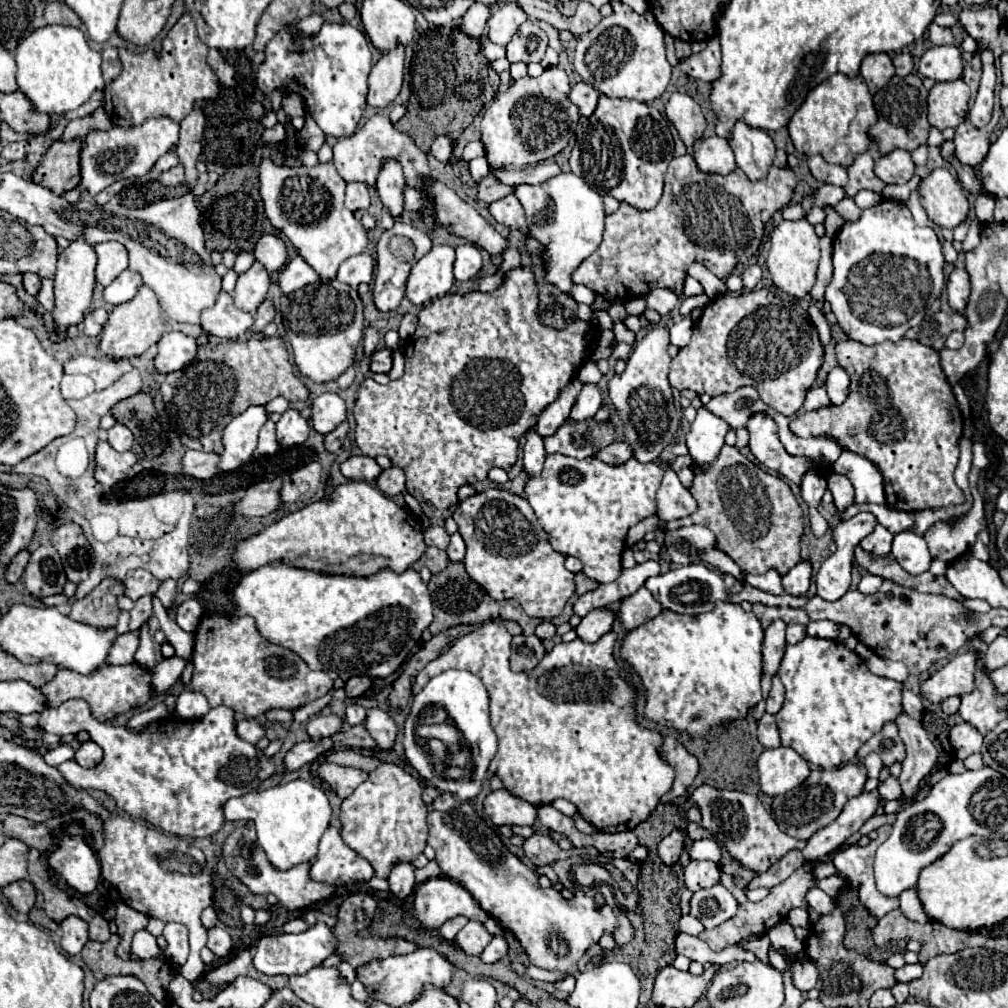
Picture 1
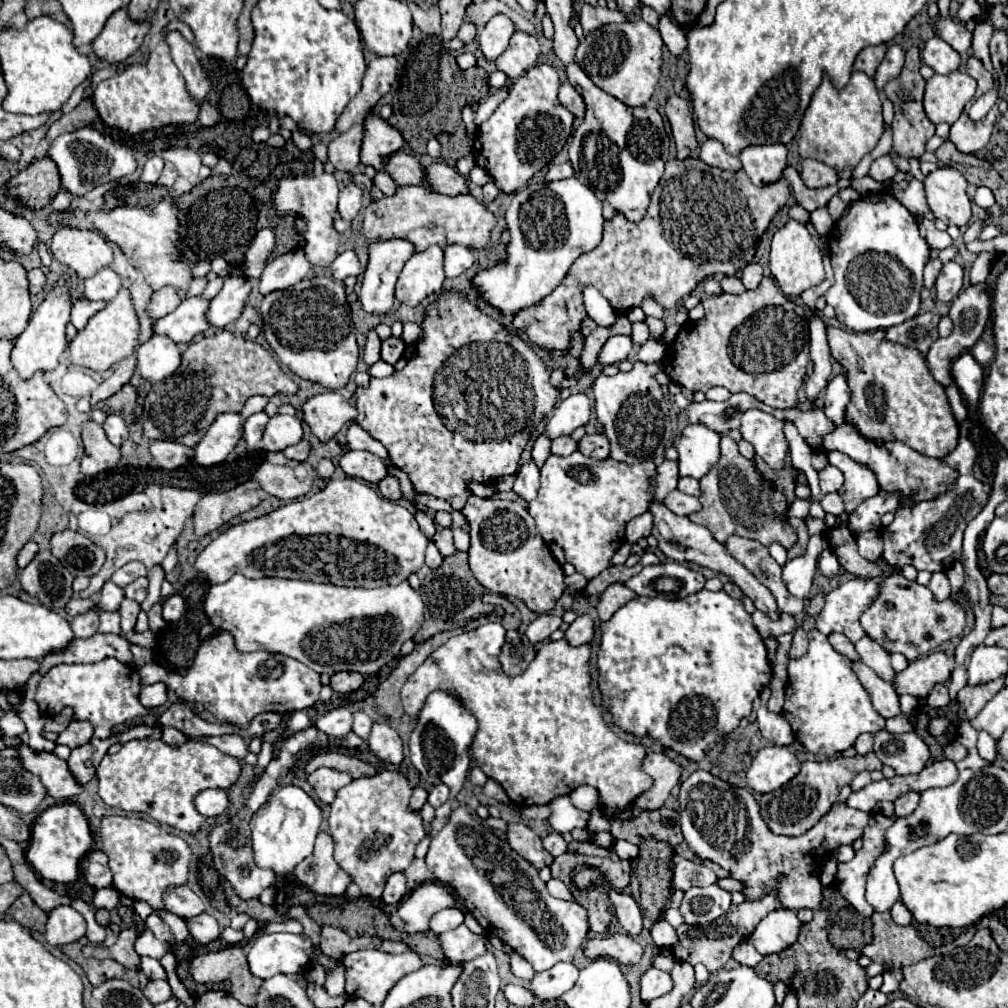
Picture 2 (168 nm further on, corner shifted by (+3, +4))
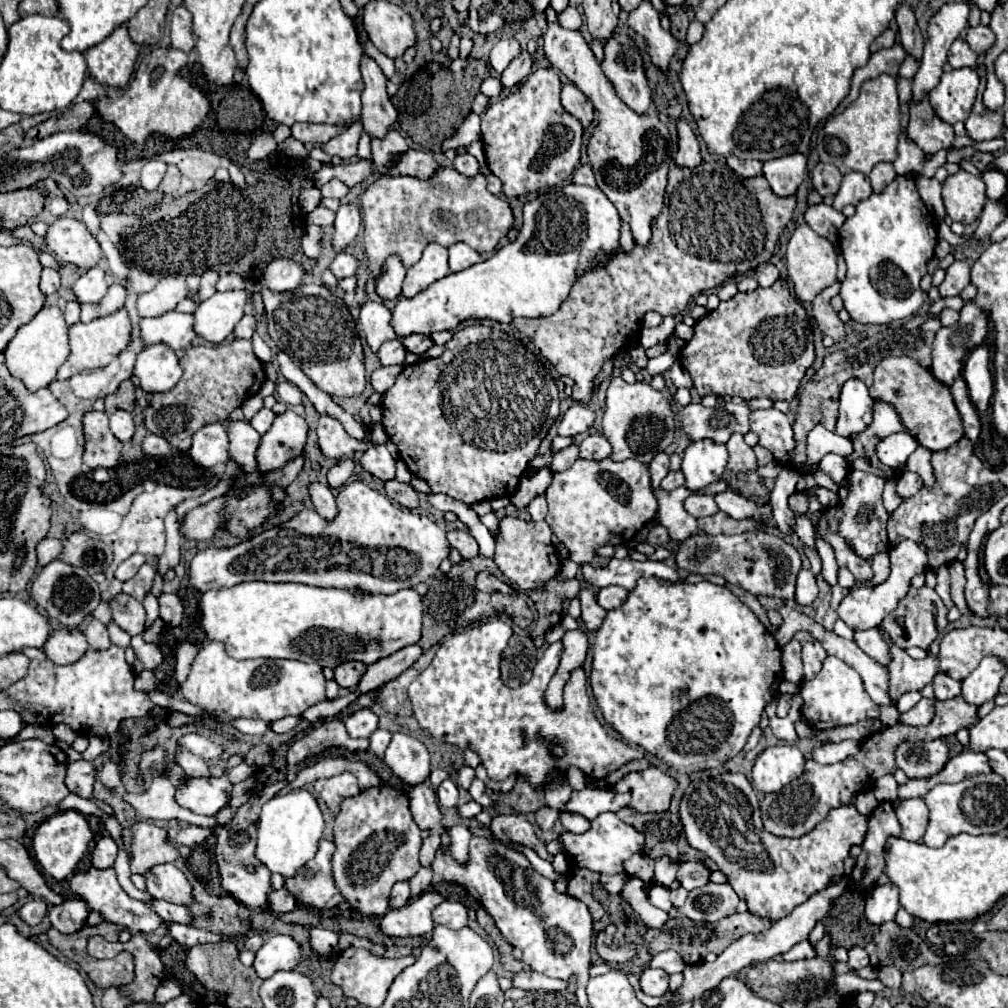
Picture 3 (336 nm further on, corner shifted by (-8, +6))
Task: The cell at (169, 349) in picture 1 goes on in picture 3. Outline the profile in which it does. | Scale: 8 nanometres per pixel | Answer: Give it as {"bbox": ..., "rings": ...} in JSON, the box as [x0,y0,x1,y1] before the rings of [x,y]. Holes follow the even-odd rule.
{"bbox":[134,345,182,391],"rings":[[[148,345],[136,359],[134,375],[144,391],[170,391],[182,377],[182,365],[168,345]]]}

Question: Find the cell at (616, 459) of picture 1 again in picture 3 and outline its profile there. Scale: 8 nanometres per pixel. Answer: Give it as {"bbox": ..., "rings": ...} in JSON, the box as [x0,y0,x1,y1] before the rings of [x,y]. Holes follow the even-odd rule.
{"bbox":[580,433,612,459],"rings":[[[600,433],[588,435],[580,443],[580,457],[584,457],[584,459],[606,459],[606,457],[610,457],[610,453],[612,453],[612,447],[610,447],[608,439]]]}

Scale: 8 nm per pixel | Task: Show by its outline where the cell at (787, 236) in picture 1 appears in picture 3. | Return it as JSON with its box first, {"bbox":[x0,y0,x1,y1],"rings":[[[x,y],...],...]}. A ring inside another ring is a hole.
{"bbox":[786,223,836,301],"rings":[[[806,223],[798,225],[788,241],[786,251],[788,279],[794,283],[794,293],[800,301],[814,301],[814,297],[836,281],[836,255],[828,239],[814,233]]]}

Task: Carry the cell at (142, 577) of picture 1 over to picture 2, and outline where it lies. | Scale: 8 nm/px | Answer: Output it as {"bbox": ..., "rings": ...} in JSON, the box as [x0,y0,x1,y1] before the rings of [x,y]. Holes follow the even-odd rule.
{"bbox":[111,561,147,587],"rings":[[[129,561],[129,563],[125,563],[121,569],[117,569],[117,571],[111,575],[111,581],[113,581],[115,585],[119,585],[119,587],[125,587],[125,585],[133,583],[137,577],[143,577],[143,575],[147,575],[145,565],[139,563],[139,561]]]}

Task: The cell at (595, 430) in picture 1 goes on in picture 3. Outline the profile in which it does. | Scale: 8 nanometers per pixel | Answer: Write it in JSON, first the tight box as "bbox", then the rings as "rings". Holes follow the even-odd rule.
{"bbox":[550,445,578,473],"rings":[[[570,445],[570,447],[566,447],[566,449],[556,453],[556,457],[554,457],[550,467],[552,467],[554,473],[558,473],[558,471],[568,469],[576,459],[578,459],[578,445]]]}

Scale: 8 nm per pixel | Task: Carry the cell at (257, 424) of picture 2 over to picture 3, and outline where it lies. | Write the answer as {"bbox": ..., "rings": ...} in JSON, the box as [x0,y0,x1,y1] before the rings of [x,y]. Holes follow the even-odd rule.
{"bbox":[250,407,274,435],"rings":[[[262,407],[256,415],[254,415],[254,419],[250,421],[250,425],[262,435],[262,433],[266,433],[270,427],[272,427],[272,423],[274,423],[274,411],[272,409],[266,409],[266,407]]]}

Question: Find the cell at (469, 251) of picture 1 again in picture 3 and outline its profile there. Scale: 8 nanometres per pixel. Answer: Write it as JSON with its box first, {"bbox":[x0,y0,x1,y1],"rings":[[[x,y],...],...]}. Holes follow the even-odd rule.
{"bbox":[448,243,484,271],"rings":[[[454,243],[448,247],[448,253],[450,253],[450,271],[464,271],[468,269],[470,265],[476,265],[478,261],[484,261],[480,253],[476,253],[474,249],[470,249],[466,243]]]}

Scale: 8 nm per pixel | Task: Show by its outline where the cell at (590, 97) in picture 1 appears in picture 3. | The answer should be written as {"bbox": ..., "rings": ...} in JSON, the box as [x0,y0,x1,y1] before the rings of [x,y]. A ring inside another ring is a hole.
{"bbox":[562,83,594,127],"rings":[[[572,83],[562,87],[562,107],[574,115],[576,119],[580,119],[580,123],[584,127],[588,127],[592,123],[594,117],[594,105],[590,103],[590,99]]]}

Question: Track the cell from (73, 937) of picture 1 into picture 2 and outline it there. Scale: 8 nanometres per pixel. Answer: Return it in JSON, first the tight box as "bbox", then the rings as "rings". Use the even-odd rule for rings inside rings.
{"bbox":[45,907,85,947],"rings":[[[55,907],[45,925],[45,939],[49,945],[61,947],[85,935],[85,919],[73,907]]]}

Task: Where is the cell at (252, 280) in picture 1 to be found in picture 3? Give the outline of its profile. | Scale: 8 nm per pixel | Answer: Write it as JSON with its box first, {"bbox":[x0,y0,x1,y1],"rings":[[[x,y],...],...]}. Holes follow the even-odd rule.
{"bbox":[194,291,248,343],"rings":[[[248,291],[214,293],[194,313],[194,331],[210,343],[222,343],[244,317],[248,299]]]}

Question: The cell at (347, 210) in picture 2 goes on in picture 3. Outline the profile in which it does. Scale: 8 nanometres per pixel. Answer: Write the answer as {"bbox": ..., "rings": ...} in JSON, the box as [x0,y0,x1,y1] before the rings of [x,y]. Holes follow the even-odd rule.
{"bbox":[332,203,362,251],"rings":[[[346,203],[338,209],[336,221],[334,221],[334,235],[332,235],[332,247],[336,251],[344,251],[360,233],[362,215],[356,203]]]}

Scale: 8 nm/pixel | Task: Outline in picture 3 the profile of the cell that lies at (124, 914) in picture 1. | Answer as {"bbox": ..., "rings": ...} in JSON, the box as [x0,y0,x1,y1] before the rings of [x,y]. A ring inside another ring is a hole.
{"bbox":[88,935,164,1001],"rings":[[[134,935],[128,943],[108,943],[102,937],[90,937],[88,941],[88,953],[120,953],[120,951],[130,951],[134,955],[136,963],[136,979],[122,987],[122,991],[134,999],[134,1001],[152,1001],[154,991],[164,979],[162,975],[162,961],[154,953],[154,949],[148,945],[144,935]]]}

